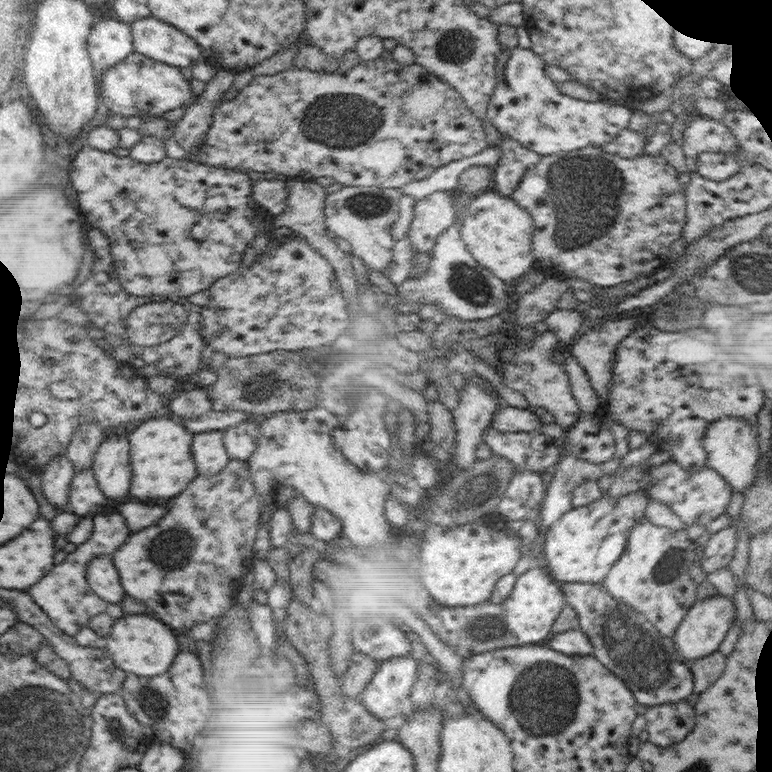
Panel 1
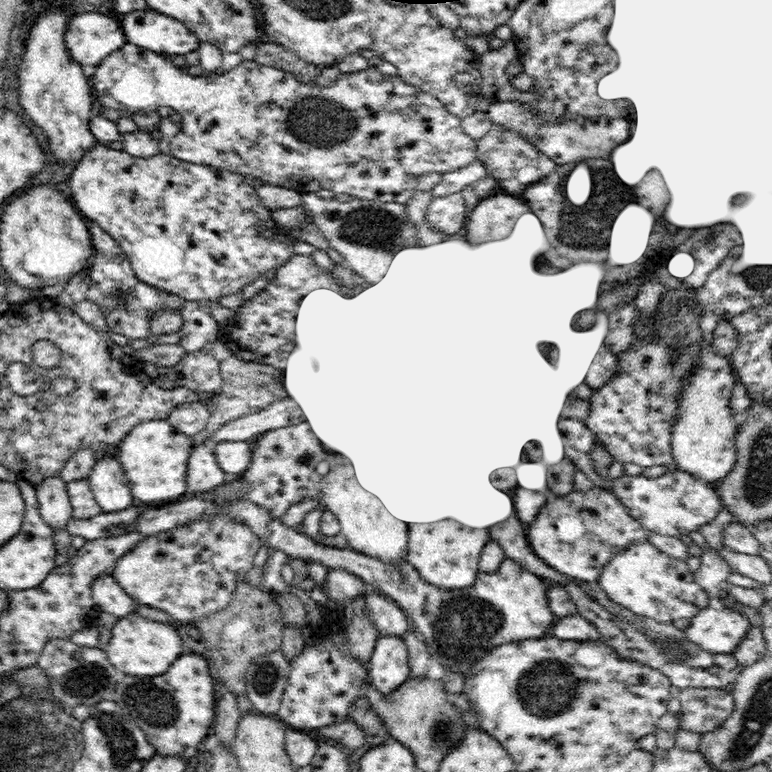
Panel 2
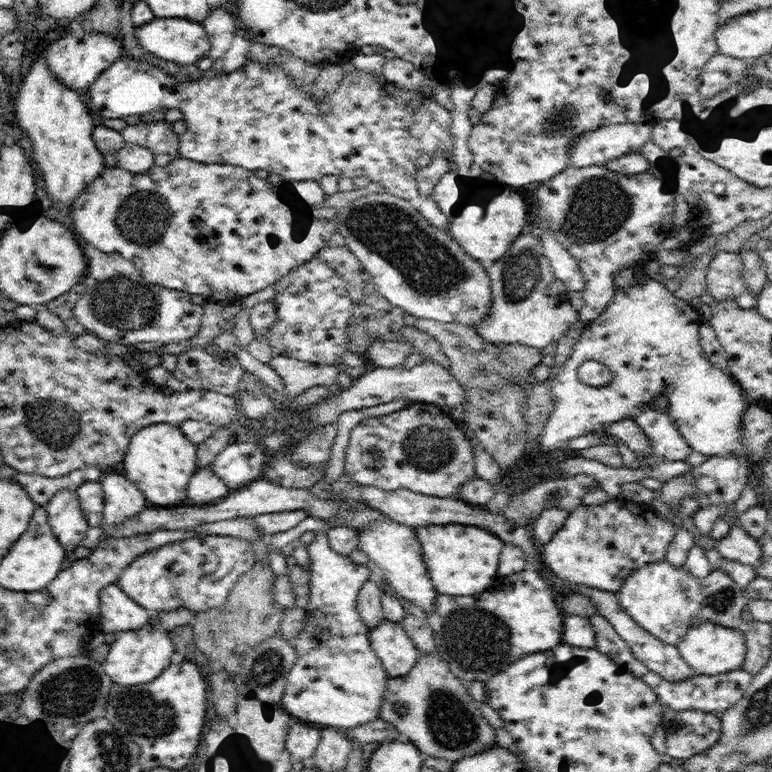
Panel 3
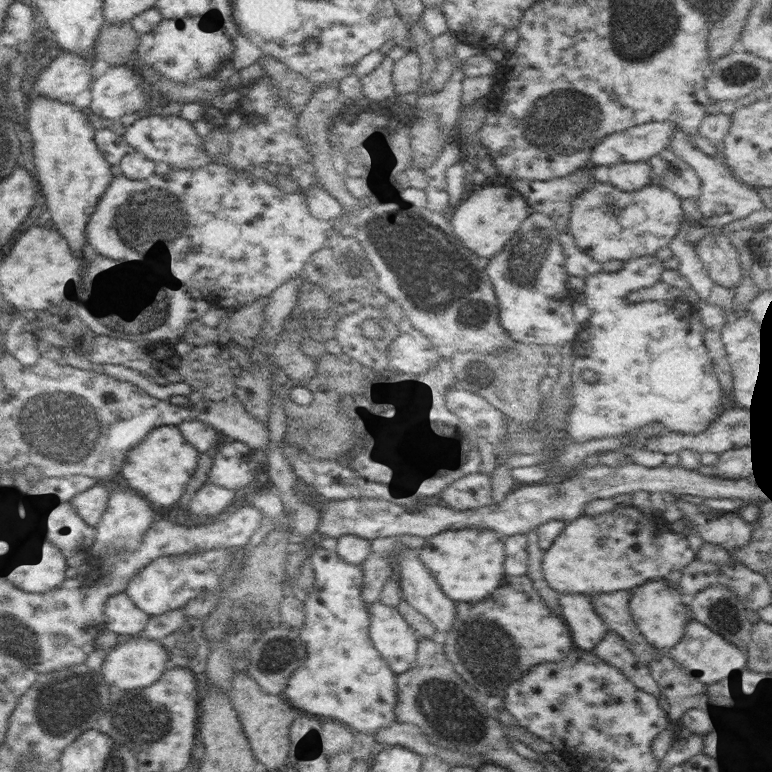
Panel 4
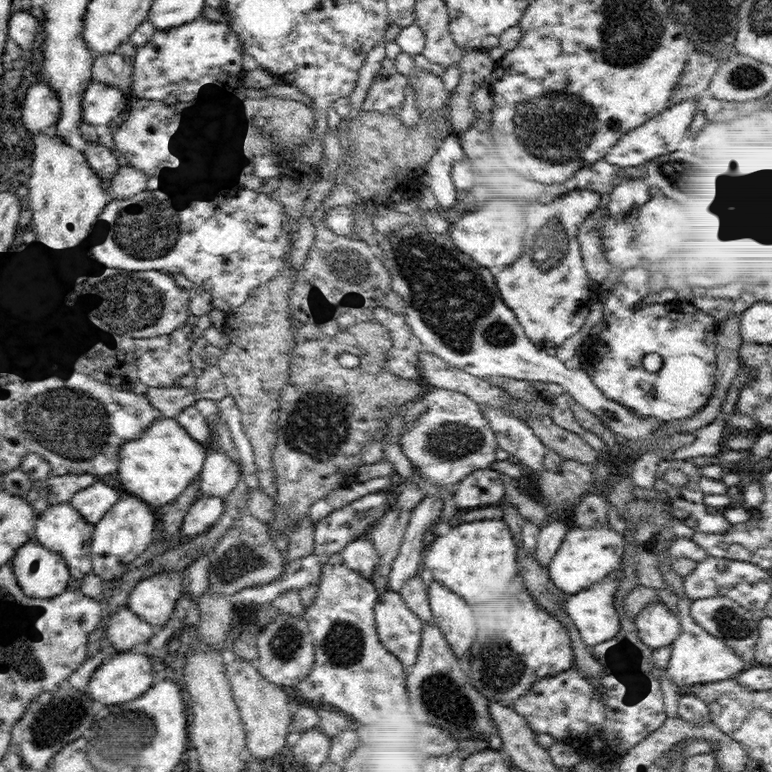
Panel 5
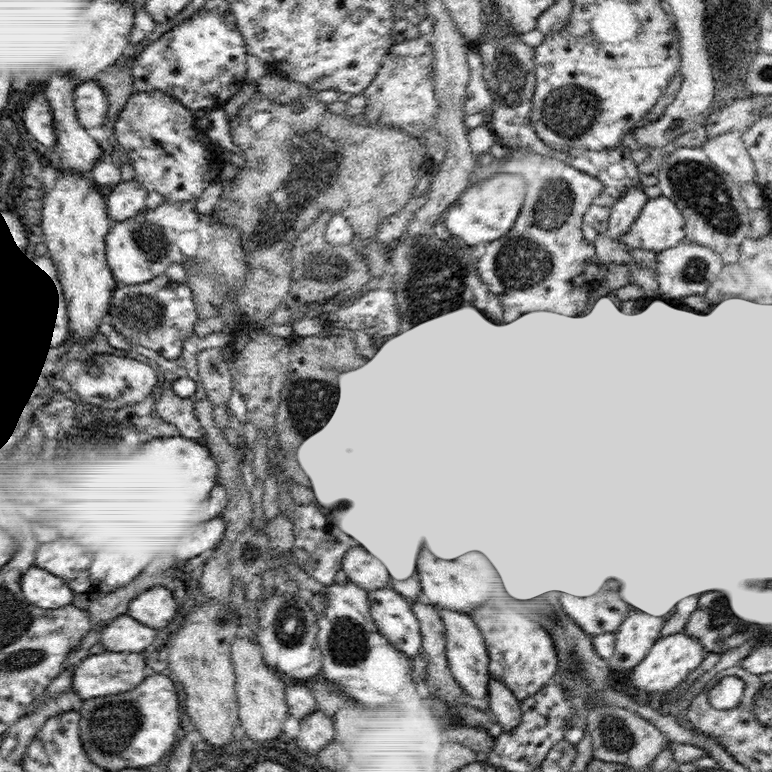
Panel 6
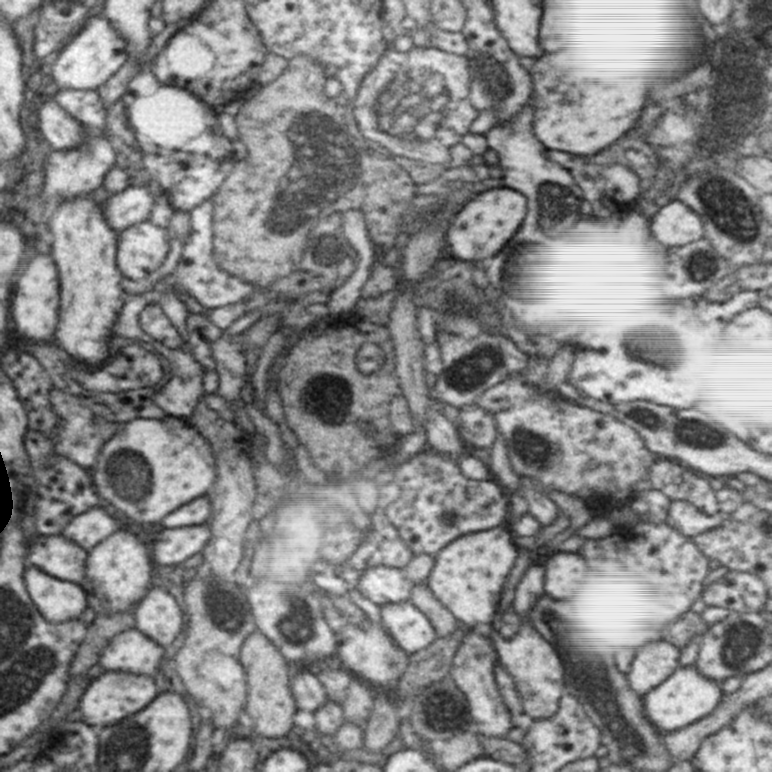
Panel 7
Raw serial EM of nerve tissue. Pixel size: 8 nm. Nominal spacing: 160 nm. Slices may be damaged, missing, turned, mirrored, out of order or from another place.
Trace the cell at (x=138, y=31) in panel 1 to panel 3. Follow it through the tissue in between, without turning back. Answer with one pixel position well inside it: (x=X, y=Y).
(x=184, y=42)

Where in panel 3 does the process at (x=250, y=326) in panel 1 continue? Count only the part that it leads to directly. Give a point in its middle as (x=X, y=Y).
(x=313, y=308)

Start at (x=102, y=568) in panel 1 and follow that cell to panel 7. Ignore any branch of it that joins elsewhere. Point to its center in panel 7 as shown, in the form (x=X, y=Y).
(x=131, y=652)

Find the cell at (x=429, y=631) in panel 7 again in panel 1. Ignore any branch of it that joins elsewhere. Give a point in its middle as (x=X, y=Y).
(x=393, y=682)

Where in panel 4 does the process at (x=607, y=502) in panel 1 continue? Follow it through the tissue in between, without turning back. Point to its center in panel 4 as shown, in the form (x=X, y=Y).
(x=616, y=551)

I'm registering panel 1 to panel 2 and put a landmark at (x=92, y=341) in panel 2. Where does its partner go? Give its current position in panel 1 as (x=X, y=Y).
(x=89, y=353)

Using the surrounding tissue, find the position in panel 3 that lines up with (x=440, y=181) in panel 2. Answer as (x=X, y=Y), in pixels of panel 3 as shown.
(x=435, y=173)

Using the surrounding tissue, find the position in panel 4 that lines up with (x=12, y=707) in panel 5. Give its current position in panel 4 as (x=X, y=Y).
(x=23, y=701)

